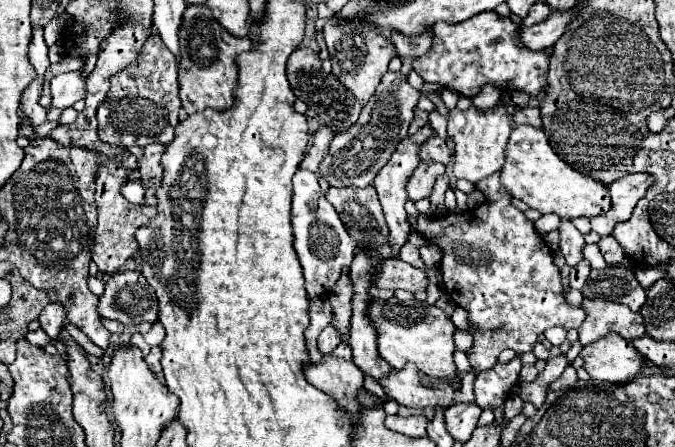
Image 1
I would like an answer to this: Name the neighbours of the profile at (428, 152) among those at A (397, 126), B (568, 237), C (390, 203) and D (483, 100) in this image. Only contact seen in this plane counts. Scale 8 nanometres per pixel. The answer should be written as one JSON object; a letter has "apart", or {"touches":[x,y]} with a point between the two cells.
{"A":"apart","B":"apart","C":{"touches":[421,143]},"D":"apart"}

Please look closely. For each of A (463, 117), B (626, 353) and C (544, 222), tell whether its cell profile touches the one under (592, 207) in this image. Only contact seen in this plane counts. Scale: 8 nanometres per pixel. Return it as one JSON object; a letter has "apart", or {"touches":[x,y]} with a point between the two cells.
{"A":{"touches":[505,148]},"B":"apart","C":{"touches":[553,212]}}

